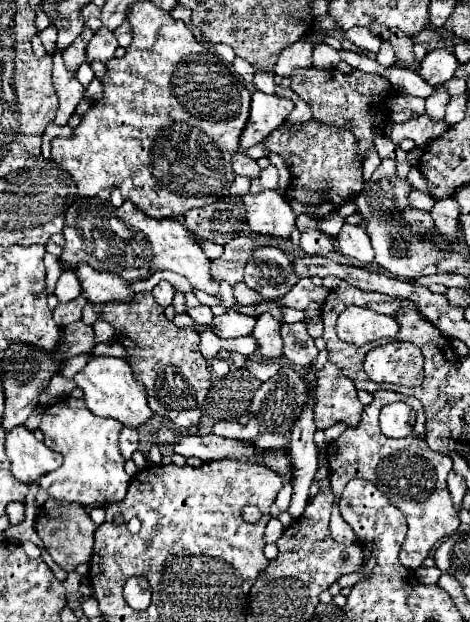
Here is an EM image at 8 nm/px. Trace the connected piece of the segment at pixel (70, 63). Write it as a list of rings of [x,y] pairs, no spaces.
[[[87,27],[83,29],[83,33],[77,37],[77,41],[73,41],[73,45],[69,49],[65,49],[63,53],[63,63],[69,71],[77,73],[77,69],[85,63],[85,53],[87,53],[87,43],[91,41],[93,31],[89,31]]]

